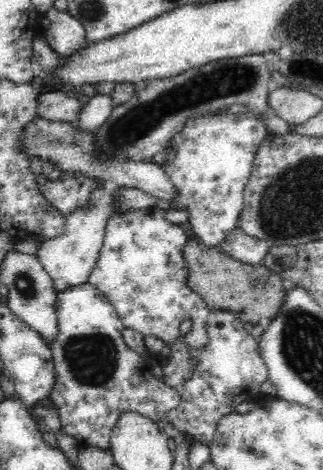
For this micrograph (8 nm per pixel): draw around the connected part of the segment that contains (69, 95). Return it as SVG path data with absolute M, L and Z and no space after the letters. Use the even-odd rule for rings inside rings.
M50 90L39 96L37 116L53 121L76 122L83 102L69 90Z

